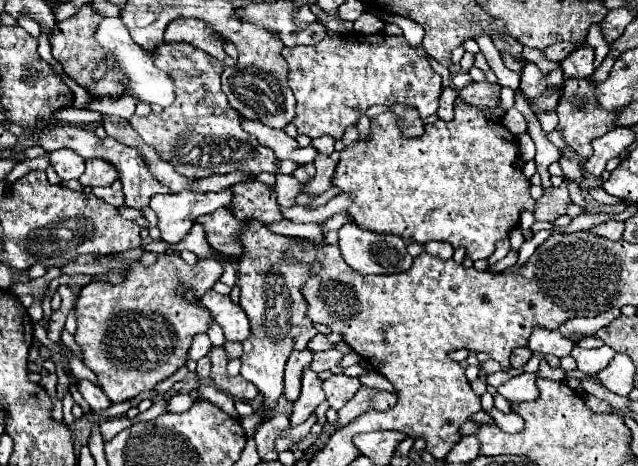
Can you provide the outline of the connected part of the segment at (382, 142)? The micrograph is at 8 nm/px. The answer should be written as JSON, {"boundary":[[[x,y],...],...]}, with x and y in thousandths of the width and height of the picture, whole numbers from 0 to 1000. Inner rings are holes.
{"boundary":[[[723,215],[713,219],[713,253],[704,266],[685,258],[666,270],[666,288],[657,296],[632,296],[622,262],[625,258],[607,236],[582,258],[578,300],[547,309],[534,326],[519,395],[528,399],[531,412],[553,421],[553,433],[544,442],[550,472],[578,498],[619,502],[657,524],[694,515],[710,532],[729,528],[732,549],[741,558],[766,554],[776,536],[776,519],[798,506],[798,494],[813,481],[817,451],[839,446],[839,429],[829,421],[832,395],[810,361],[810,296],[782,262],[770,262],[760,240],[735,232],[735,223],[723,223]]]}

